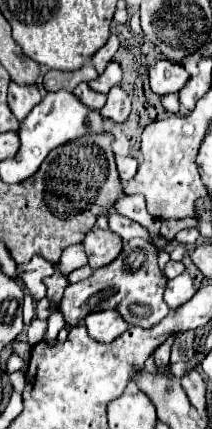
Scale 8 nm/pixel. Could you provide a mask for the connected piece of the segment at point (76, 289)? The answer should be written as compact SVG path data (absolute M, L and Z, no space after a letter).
M136 243L136 247L124 247L122 253L110 265L96 269L88 279L68 285L58 311L70 327L78 325L88 313L116 309L126 323L150 329L160 323L170 311L162 297L164 287L166 279L158 271L158 249L150 243Z

